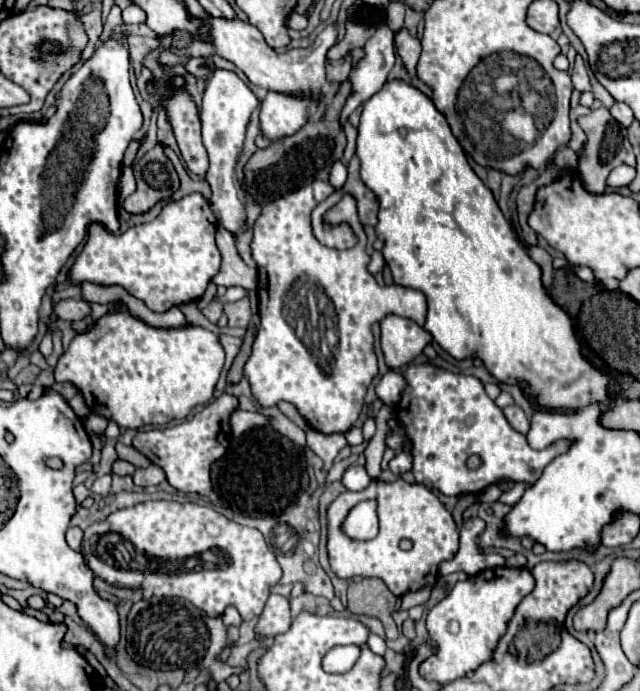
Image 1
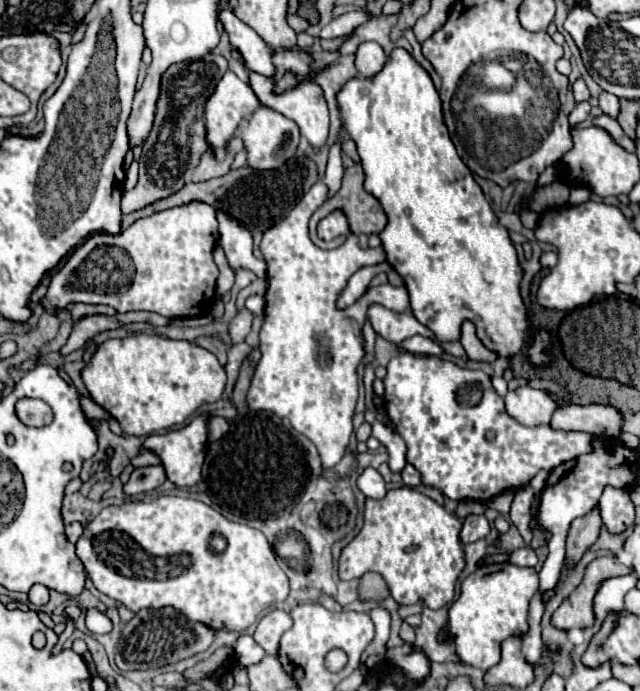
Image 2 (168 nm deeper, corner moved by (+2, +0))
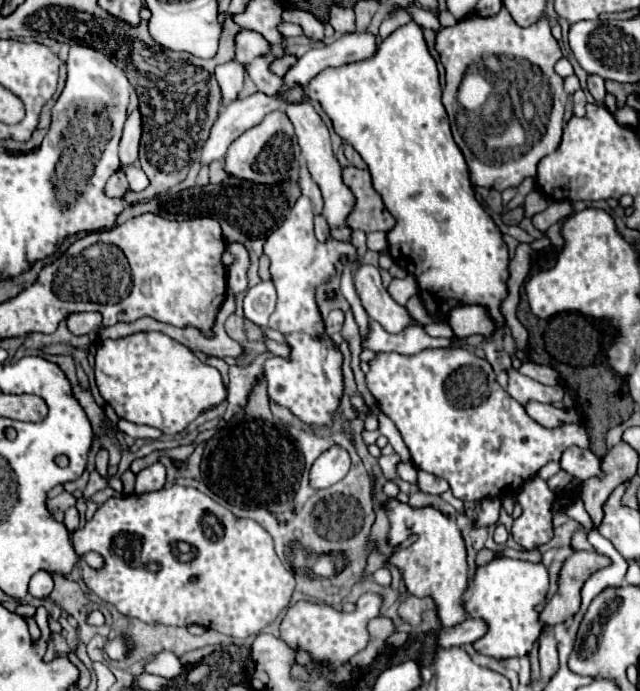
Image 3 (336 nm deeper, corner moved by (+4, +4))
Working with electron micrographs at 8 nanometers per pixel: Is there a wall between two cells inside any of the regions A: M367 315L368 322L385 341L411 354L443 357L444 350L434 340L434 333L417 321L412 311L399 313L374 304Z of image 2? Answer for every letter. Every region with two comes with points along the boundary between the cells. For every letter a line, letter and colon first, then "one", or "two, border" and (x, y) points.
A: two, border (432, 337), (414, 334), (398, 344)

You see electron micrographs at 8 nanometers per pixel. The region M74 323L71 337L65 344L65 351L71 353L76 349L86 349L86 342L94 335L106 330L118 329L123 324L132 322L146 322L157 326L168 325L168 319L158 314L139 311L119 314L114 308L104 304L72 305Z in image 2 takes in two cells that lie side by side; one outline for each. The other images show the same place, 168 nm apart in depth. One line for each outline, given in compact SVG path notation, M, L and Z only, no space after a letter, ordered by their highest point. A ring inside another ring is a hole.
M80 302L72 305L73 318L79 320L81 317L89 315L115 315L117 311L104 304L81 304Z
M147 311L116 313L112 316L99 314L81 317L79 320L74 320L71 337L65 344L65 351L71 353L76 349L86 349L86 342L91 340L97 333L109 329L118 329L123 324L142 321L155 326L168 325L167 318Z

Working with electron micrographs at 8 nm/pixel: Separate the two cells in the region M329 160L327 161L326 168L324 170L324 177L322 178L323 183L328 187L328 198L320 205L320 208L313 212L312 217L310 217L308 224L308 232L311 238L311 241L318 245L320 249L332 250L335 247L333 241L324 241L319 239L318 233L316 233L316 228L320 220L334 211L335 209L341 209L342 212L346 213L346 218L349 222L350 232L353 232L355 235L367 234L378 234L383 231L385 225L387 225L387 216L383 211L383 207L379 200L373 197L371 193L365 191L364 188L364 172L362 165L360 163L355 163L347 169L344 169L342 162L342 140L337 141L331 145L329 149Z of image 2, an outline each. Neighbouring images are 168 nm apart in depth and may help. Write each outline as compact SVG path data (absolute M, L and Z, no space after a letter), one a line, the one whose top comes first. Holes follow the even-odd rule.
M342 140L333 143L328 153L329 160L327 161L322 180L328 187L328 197L332 197L342 187L342 180L344 176Z
M355 163L347 169L344 169L344 176L342 180L342 187L333 195L332 197L328 197L321 205L320 208L313 212L312 217L310 217L308 224L308 232L311 238L311 241L318 245L320 249L332 250L335 247L335 243L333 241L324 241L319 239L318 233L316 233L316 228L320 220L324 219L324 217L334 211L335 209L341 209L342 212L346 213L346 218L349 222L350 232L353 232L355 235L359 234L367 234L370 236L371 234L378 234L383 231L385 225L387 225L387 216L385 216L385 212L383 211L383 207L379 200L373 197L371 193L365 191L364 188L364 172L362 169L362 165L360 163Z

